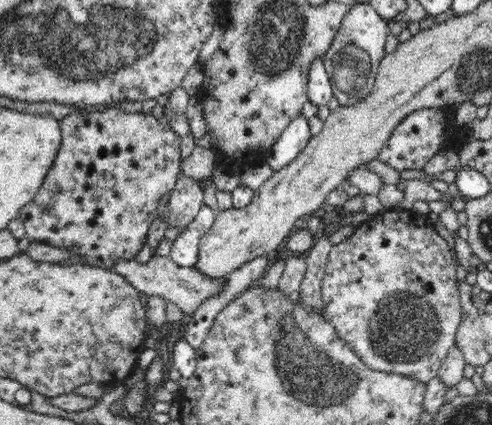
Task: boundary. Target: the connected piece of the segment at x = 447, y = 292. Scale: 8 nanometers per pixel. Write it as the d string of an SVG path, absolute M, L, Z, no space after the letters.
M396 208L396 210L385 209L370 216L355 227L354 233L349 238L334 245L331 249L321 284L322 314L326 319L329 319L338 336L343 338L351 350L372 370L399 374L410 377L410 379L416 379L424 384L436 377L448 350L454 345L457 328L462 318L456 267L454 267L455 263L452 260L451 240L438 235L432 222L424 215L414 213L412 210Z

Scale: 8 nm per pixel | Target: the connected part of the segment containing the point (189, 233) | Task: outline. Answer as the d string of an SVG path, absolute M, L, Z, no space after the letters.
M203 205L196 215L196 218L175 238L171 244L171 254L169 258L178 266L184 268L194 267L199 254L199 244L201 238L208 232L214 224L218 210L210 209Z

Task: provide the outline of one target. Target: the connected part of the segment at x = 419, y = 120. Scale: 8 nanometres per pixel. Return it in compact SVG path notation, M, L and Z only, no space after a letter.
M416 110L414 114L403 119L400 126L394 129L377 159L398 171L418 170L418 168L424 168L426 162L443 146L451 146L459 150L464 145L462 140L466 138L468 128L456 130L453 114L454 112L442 112L441 110Z

